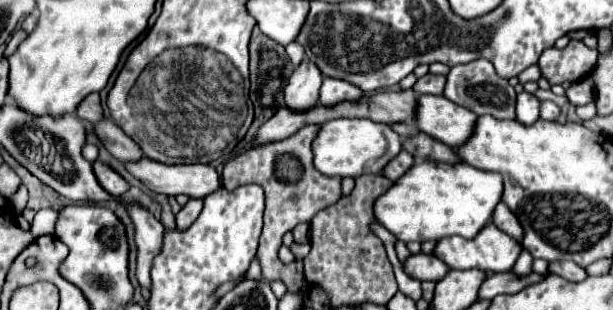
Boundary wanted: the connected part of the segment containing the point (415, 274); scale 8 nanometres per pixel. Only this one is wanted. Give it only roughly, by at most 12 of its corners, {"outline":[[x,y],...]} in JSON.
{"outline":[[410,255],[404,273],[418,281],[440,281],[448,273],[440,259]]}

